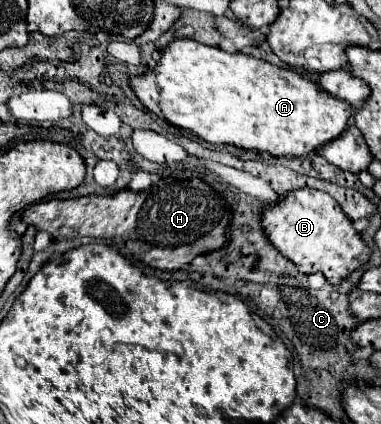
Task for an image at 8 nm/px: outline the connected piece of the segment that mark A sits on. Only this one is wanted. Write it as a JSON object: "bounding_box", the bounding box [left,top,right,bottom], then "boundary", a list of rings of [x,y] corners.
{"bounding_box":[132,40,354,156],"boundary":[[[176,40],[162,50],[162,58],[156,68],[150,68],[144,76],[132,78],[132,88],[140,102],[158,118],[168,120],[180,130],[192,132],[208,144],[234,144],[244,150],[268,152],[270,156],[308,156],[320,150],[330,140],[336,140],[354,114],[354,108],[330,96],[314,80],[302,74],[268,64],[246,54],[228,54],[222,48],[202,46],[196,40]]]}

